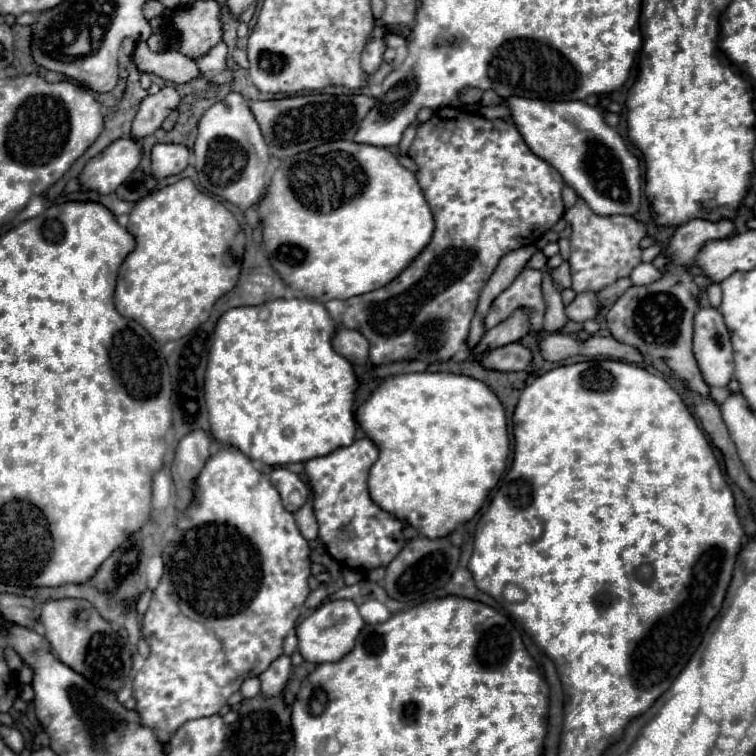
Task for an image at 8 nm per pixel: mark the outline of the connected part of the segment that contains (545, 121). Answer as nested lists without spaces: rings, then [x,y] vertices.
[[[484,92],[482,100],[466,110],[478,110],[478,106],[506,104],[510,116],[520,128],[528,148],[536,152],[542,160],[548,160],[562,176],[568,186],[572,186],[586,204],[600,216],[608,214],[636,214],[640,208],[640,168],[638,158],[632,156],[622,140],[622,136],[604,122],[602,112],[588,106],[582,100],[552,102],[552,100],[528,100],[520,96],[500,98],[496,92]]]

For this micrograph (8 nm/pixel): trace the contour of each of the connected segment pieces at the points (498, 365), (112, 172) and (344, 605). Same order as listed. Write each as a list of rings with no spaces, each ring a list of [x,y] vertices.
[[[520,342],[514,344],[514,350],[496,348],[492,352],[486,352],[478,362],[486,370],[498,370],[498,372],[518,372],[524,370],[526,364],[532,360],[532,352],[524,348]]]
[[[124,136],[112,142],[96,158],[92,158],[78,176],[84,190],[98,194],[112,194],[140,164],[142,148],[140,142]]]
[[[332,600],[322,606],[318,606],[306,620],[302,620],[296,626],[298,636],[298,652],[304,656],[304,660],[322,664],[322,662],[336,662],[342,656],[346,656],[352,650],[352,644],[362,630],[364,620],[358,614],[358,606],[350,600]]]

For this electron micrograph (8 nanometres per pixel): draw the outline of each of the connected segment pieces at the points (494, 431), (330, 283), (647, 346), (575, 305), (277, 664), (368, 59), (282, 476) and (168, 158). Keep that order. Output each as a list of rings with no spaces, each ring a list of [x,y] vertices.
[[[410,372],[390,376],[358,406],[356,420],[380,452],[368,476],[372,500],[400,520],[412,522],[428,538],[448,536],[460,522],[470,520],[506,468],[510,442],[504,408],[484,382],[464,374]]]
[[[338,140],[338,142],[332,142],[332,144],[322,144],[322,146],[312,148],[308,152],[296,154],[290,160],[284,160],[282,166],[276,170],[276,174],[272,176],[272,182],[266,190],[266,196],[260,204],[258,214],[260,214],[260,220],[264,222],[264,244],[266,244],[266,254],[268,254],[270,266],[294,290],[300,290],[300,292],[304,292],[306,298],[312,298],[312,300],[318,300],[318,302],[328,302],[328,300],[334,300],[334,298],[348,300],[352,296],[372,292],[376,288],[382,288],[384,284],[392,282],[428,246],[428,242],[432,238],[432,232],[434,232],[432,210],[430,210],[430,206],[424,198],[424,192],[422,192],[416,176],[410,170],[406,170],[390,150],[370,146],[370,144],[346,142],[346,140]]]
[[[690,220],[684,226],[678,226],[670,246],[666,248],[666,256],[670,258],[670,266],[662,272],[662,278],[646,284],[646,286],[630,286],[608,310],[606,324],[610,328],[610,334],[630,346],[636,346],[640,352],[644,352],[650,358],[662,358],[672,368],[676,378],[680,378],[688,388],[710,394],[710,388],[702,380],[702,374],[698,370],[696,358],[692,354],[692,322],[694,314],[698,310],[698,286],[692,280],[692,274],[688,274],[694,264],[700,248],[708,240],[724,240],[734,234],[734,224],[730,220],[720,222],[708,222],[708,220]]]
[[[594,292],[576,294],[576,298],[564,310],[566,310],[566,316],[574,322],[586,322],[590,318],[596,318],[596,314],[598,314],[596,294]]]
[[[278,656],[262,674],[260,674],[260,682],[262,682],[262,694],[264,696],[276,696],[284,690],[288,676],[290,676],[290,668],[292,662],[288,656]]]
[[[376,26],[374,34],[372,34],[372,40],[366,44],[366,48],[362,52],[362,68],[364,68],[366,74],[374,74],[382,64],[382,54],[386,50],[384,34],[386,34],[386,28]]]
[[[274,468],[270,472],[270,482],[282,496],[282,504],[288,512],[296,512],[308,498],[306,484],[288,468]]]
[[[156,144],[150,150],[150,174],[156,178],[166,178],[180,174],[188,166],[190,150],[182,144]]]

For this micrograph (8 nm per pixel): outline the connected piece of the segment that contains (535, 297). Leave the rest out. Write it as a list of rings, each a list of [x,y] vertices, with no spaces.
[[[524,268],[516,276],[516,280],[492,302],[490,312],[486,316],[486,330],[506,320],[516,308],[526,306],[532,310],[532,332],[534,334],[542,332],[542,318],[544,318],[546,304],[542,300],[540,284],[542,284],[542,272]]]

